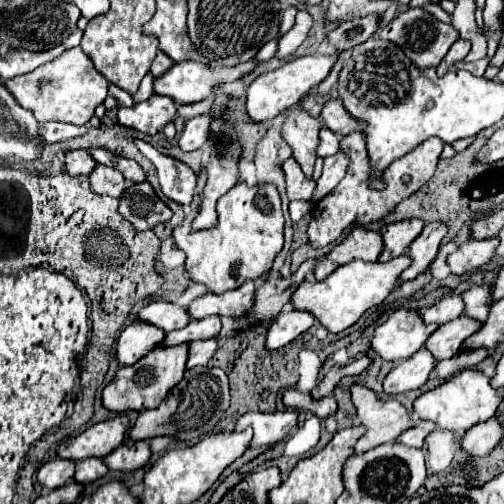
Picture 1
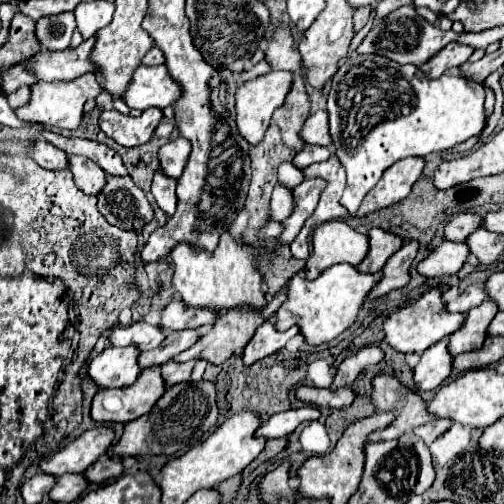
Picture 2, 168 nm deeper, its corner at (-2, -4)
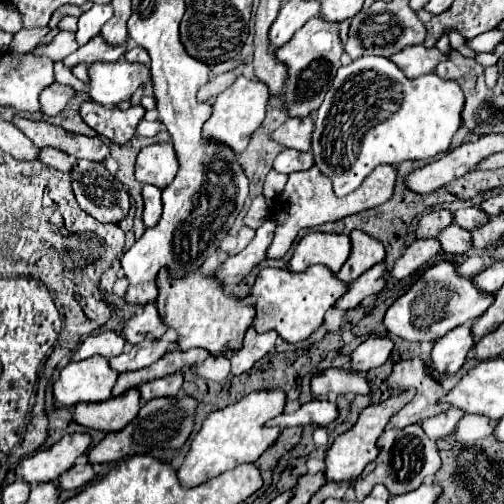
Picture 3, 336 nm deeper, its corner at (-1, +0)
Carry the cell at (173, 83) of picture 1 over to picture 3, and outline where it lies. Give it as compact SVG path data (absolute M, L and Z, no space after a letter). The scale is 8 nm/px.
M117 60L117 62L93 62L87 66L89 82L87 82L87 94L89 100L103 104L103 106L117 106L119 102L127 100L133 96L137 86L151 86L151 74L147 74L147 66L143 64L133 64L127 60Z

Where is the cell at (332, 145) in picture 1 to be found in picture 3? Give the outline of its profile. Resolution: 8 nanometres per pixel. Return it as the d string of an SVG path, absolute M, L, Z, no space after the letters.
M281 150L273 160L273 170L281 174L293 174L311 168L311 152L297 152L297 150Z

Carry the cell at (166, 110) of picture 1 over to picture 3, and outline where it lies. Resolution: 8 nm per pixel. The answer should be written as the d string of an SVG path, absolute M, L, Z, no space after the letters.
M83 102L79 114L87 126L91 126L99 136L109 138L115 144L129 142L135 134L139 120L145 110L141 106L131 106L119 110L117 106L99 106L95 102Z

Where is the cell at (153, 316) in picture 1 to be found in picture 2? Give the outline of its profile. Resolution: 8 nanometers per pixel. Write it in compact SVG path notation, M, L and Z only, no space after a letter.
M138 320L132 326L116 328L110 334L110 344L114 346L128 346L138 344L140 350L152 350L160 346L160 342L166 338L166 330L160 324L148 324L146 320Z

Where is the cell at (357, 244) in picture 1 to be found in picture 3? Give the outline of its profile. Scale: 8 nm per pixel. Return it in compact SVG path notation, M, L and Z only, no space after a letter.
M307 232L295 246L287 268L291 272L299 272L299 270L307 270L307 266L323 264L329 270L339 272L349 252L351 252L351 242L349 236L345 234Z

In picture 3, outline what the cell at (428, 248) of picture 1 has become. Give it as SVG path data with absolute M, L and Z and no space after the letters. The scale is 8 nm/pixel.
M375 264L371 270L367 270L363 276L359 276L355 282L349 284L347 292L335 302L335 308L339 308L339 310L351 310L363 298L367 298L367 296L377 294L379 290L383 290L383 286L385 286L383 274L387 274L387 268L383 268L381 264Z

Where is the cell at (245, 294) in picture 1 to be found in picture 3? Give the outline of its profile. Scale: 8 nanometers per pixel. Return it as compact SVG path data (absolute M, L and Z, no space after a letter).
M147 304L139 314L129 318L125 322L125 328L121 336L125 338L127 344L135 346L143 340L155 340L163 336L163 326L159 326L159 312L155 304Z

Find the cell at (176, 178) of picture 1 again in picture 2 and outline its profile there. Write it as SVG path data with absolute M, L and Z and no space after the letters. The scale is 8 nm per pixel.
M156 172L154 174L154 182L152 182L152 194L156 198L156 204L170 216L176 212L176 178L168 178L164 172Z

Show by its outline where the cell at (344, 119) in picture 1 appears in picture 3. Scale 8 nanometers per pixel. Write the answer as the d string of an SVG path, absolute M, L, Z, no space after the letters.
M311 116L297 118L297 120L295 118L289 118L277 130L273 130L269 138L275 140L277 144L285 146L285 148L295 148L299 152L305 152L305 150L309 150L311 130L313 130Z

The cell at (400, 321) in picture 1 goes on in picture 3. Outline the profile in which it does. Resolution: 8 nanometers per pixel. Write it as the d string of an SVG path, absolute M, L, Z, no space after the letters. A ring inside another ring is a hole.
M437 262L435 266L427 268L423 276L389 306L383 324L391 334L401 336L403 340L439 340L453 328L479 318L491 306L491 302L493 294L479 290L473 284L473 278L459 276L453 262ZM413 320L431 320L431 324L425 328L417 328Z

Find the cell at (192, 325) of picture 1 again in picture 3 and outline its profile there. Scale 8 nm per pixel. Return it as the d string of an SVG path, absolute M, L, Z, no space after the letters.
M143 342L139 346L131 346L127 348L123 354L115 356L109 360L111 368L119 374L123 372L133 372L133 370L141 370L145 366L151 366L155 360L159 360L165 350L167 350L169 342L157 342L153 346L153 342Z

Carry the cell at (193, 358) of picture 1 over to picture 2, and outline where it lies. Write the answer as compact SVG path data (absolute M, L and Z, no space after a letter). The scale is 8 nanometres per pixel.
M168 360L166 364L162 364L162 374L164 380L168 382L168 388L178 384L178 382L188 382L192 376L192 368L198 360L188 360L188 362L176 362L176 360Z

